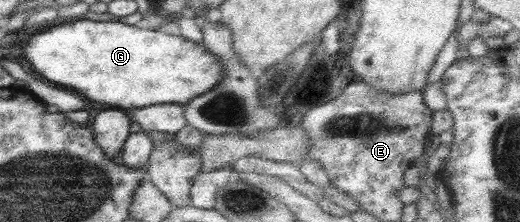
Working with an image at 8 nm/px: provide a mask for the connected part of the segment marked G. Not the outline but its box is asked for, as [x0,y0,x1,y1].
[22,17,223,111]

